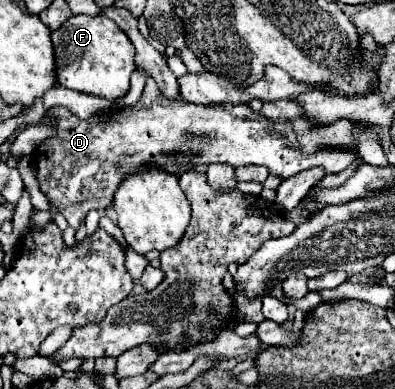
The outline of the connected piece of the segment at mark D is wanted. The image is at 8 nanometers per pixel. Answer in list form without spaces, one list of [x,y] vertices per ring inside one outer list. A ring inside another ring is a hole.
[[[154,79],[146,81],[140,101],[134,107],[128,107],[122,111],[98,113],[86,121],[78,119],[64,107],[50,109],[50,113],[56,117],[56,137],[44,139],[44,143],[38,145],[32,155],[36,165],[36,179],[38,179],[40,191],[66,217],[66,221],[74,229],[80,227],[82,219],[88,215],[90,209],[108,209],[112,205],[114,191],[120,185],[120,181],[140,167],[156,165],[168,173],[180,175],[188,169],[194,169],[198,165],[210,165],[210,163],[224,163],[224,165],[232,165],[234,169],[242,165],[264,165],[270,169],[270,173],[282,179],[288,179],[312,167],[322,167],[326,173],[340,173],[356,161],[354,151],[340,149],[340,147],[320,147],[316,153],[304,155],[298,147],[298,139],[290,123],[270,121],[270,133],[268,133],[268,121],[256,111],[252,111],[248,105],[204,107],[204,105],[188,105],[182,99],[168,101],[166,97],[160,95]]]

